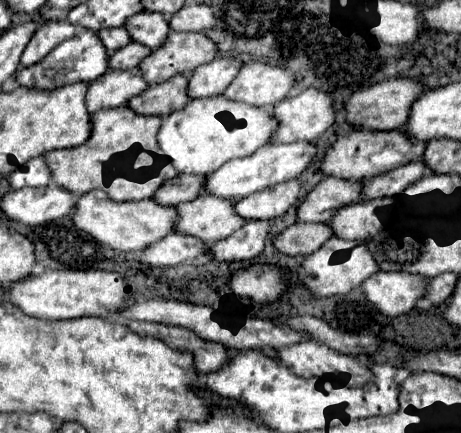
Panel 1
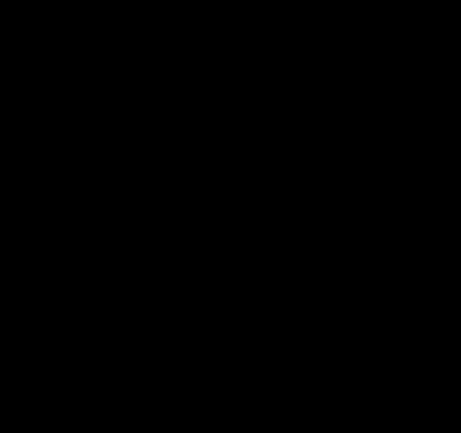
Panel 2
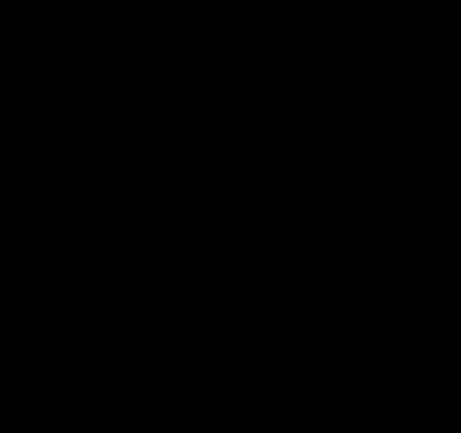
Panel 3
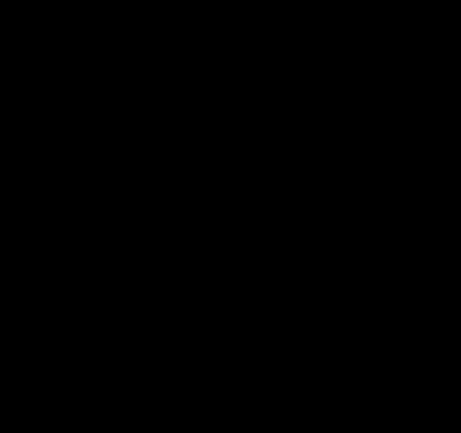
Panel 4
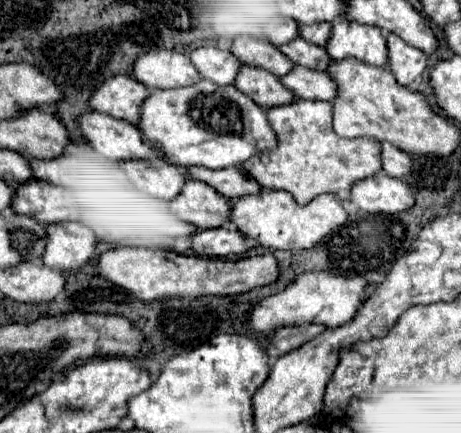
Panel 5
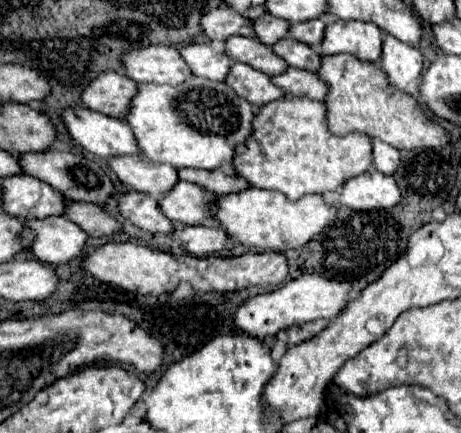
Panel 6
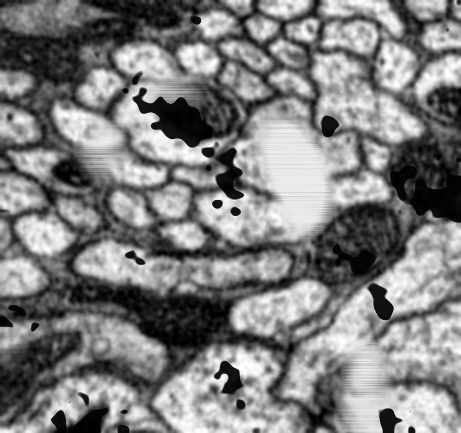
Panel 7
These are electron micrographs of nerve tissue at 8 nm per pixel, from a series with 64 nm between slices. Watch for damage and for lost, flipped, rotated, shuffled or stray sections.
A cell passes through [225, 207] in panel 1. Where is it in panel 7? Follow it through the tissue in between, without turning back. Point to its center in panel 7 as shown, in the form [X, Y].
[175, 202]

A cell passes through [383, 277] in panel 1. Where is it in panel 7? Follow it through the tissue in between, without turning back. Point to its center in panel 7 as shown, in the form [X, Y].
[22, 277]

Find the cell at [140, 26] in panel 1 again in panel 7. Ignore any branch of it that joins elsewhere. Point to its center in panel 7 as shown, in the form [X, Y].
[262, 30]

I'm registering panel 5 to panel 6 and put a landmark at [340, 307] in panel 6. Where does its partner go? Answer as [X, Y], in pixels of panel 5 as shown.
[340, 307]

